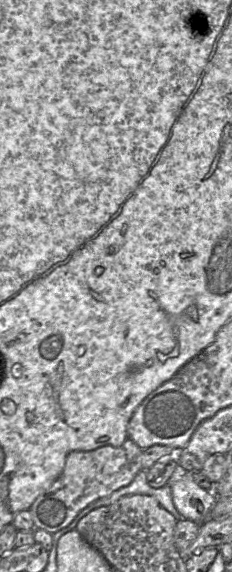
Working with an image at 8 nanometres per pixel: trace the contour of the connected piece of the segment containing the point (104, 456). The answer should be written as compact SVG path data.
M129 437L119 447L106 445L92 451L70 452L62 474L29 508L35 529L55 533L67 527L91 503L129 485L143 469L142 452L143 449Z

